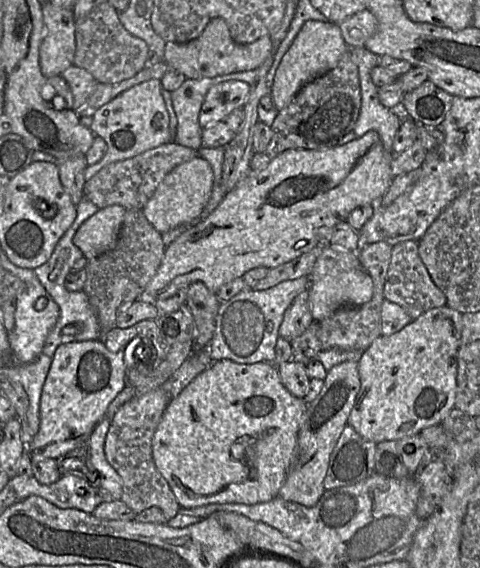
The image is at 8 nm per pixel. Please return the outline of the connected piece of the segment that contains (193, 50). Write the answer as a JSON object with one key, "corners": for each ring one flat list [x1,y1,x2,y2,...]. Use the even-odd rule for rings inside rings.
{"corners":[[213,18,202,34,187,43,167,42,164,51,164,62,187,79,213,78,235,72,257,70,272,52,272,39,263,36,253,43,236,43,222,18]]}

